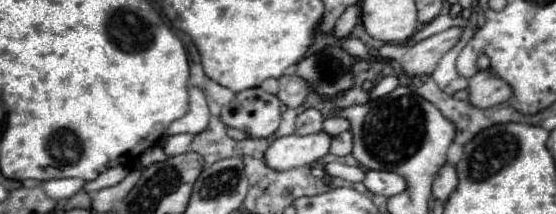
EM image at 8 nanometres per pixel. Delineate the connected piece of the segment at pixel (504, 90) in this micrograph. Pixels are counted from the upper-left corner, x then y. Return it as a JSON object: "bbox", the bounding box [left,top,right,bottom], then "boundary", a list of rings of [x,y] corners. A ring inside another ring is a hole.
{"bbox":[470,70,514,108],"boundary":[[[482,70],[470,78],[470,104],[478,108],[490,108],[504,102],[510,102],[514,92],[512,88],[498,76],[492,74],[492,70]]]}

